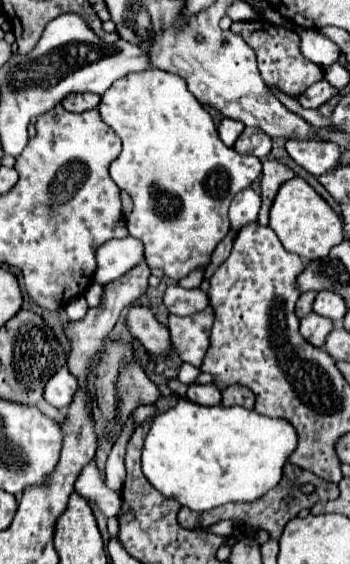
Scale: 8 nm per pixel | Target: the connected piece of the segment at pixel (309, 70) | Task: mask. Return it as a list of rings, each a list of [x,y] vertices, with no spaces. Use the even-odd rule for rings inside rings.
[[[255,18],[255,20],[249,20],[249,22],[233,22],[231,30],[235,34],[241,34],[243,40],[255,50],[261,78],[269,88],[275,88],[275,90],[279,90],[279,92],[283,92],[291,98],[297,98],[311,84],[315,84],[317,80],[323,80],[323,68],[317,66],[315,62],[309,62],[301,54],[301,48],[299,48],[301,40],[293,30],[277,28],[271,22],[265,22],[261,18]]]

